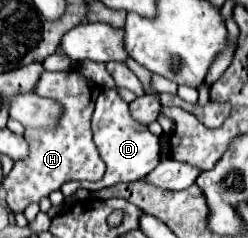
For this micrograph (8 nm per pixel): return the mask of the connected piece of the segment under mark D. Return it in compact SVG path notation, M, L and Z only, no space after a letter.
M104 90L98 96L96 110L92 114L92 134L94 134L94 144L98 148L98 154L100 154L100 158L106 164L106 174L98 182L70 180L70 182L62 184L60 190L62 190L64 196L72 196L78 188L102 190L102 188L114 186L118 182L134 182L134 180L140 180L148 172L152 172L152 168L156 168L156 164L160 162L160 144L158 144L158 138L144 124L136 122L130 116L128 104L118 96L116 90Z

